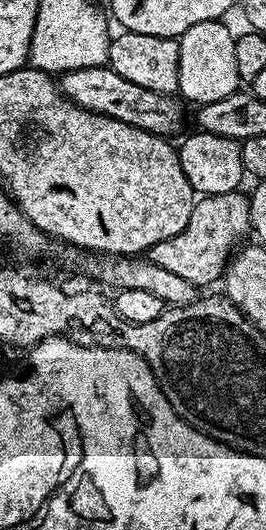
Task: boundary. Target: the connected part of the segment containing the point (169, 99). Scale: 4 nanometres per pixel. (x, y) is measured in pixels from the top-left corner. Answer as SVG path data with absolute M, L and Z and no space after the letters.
M108 65L83 67L79 71L60 74L59 84L62 93L79 107L107 115L111 119L119 119L119 123L131 123L131 127L139 127L157 137L172 138L172 133L179 132L185 125L186 106L180 96L147 91L147 87L139 87L139 83L123 79L123 75Z

